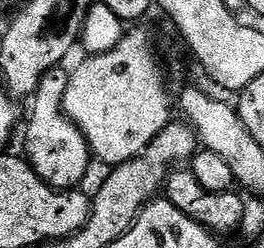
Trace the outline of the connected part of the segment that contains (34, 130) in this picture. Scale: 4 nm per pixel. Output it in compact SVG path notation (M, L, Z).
M65 67L54 68L41 80L31 103L32 114L24 134L24 151L27 163L47 185L58 191L79 187L88 172L92 157L82 131L66 117L62 110L63 96L67 89L69 71Z

